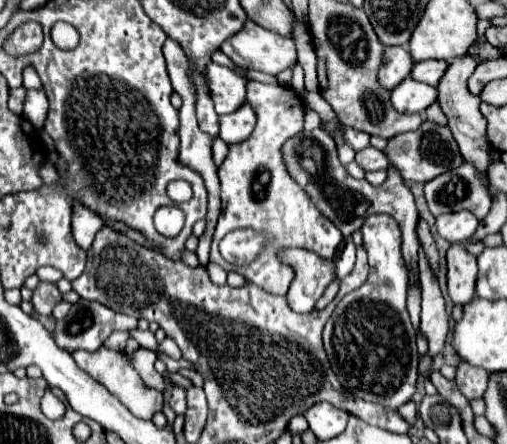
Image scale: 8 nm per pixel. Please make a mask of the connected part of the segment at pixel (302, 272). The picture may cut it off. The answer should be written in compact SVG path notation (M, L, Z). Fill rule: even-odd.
M282 249L284 263L292 265L296 277L286 293L288 305L296 313L310 313L324 293L326 285L336 279L334 259L322 259L304 249Z

